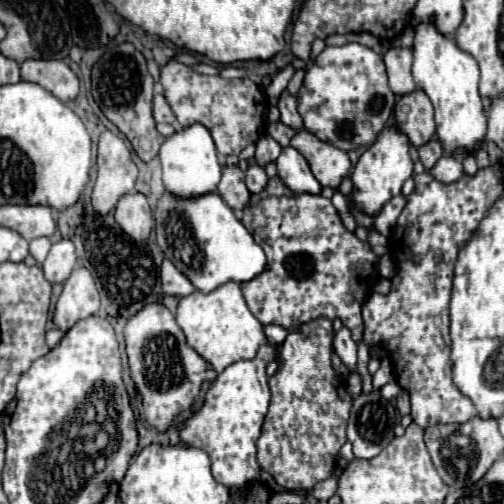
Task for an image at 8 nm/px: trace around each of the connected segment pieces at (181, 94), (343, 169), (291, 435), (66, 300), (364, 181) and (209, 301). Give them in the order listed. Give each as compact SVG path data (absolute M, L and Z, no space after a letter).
M168 61L162 67L160 83L164 87L164 95L176 113L180 127L190 127L194 123L204 125L218 149L220 155L240 155L240 151L260 139L258 129L264 127L266 113L266 95L264 91L248 77L244 79L222 79L208 77L190 71L188 65L178 61Z
M298 131L292 137L290 145L306 157L314 177L318 179L318 183L322 187L332 187L336 191L340 187L342 179L350 175L352 163L350 163L348 153L330 143L320 141L312 133Z
M314 319L292 331L278 351L278 371L270 377L270 411L258 439L258 461L286 491L310 493L316 483L326 481L346 439L352 399L330 365L332 323Z
M76 269L66 281L56 301L54 325L60 331L68 331L76 321L94 315L100 307L100 295L94 285L94 277L88 269Z
M388 127L378 135L378 141L362 153L356 167L352 169L350 179L354 183L354 207L360 213L376 217L392 197L400 195L402 185L408 177L412 177L412 159L410 147L406 145L406 137L402 137L394 127Z
M226 283L210 293L194 291L190 297L182 297L178 303L176 321L186 335L186 343L212 367L212 371L222 373L228 365L254 359L258 347L266 343L262 323L248 309L242 287L238 283Z

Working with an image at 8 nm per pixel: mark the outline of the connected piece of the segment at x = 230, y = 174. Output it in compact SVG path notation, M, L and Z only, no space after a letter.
M238 165L222 169L222 181L218 185L218 195L234 209L242 211L250 201L250 191L244 185L244 173Z

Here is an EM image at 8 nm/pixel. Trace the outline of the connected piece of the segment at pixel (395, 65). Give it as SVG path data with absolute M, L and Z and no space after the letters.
M392 47L384 53L384 63L394 95L408 95L416 89L412 79L412 49Z

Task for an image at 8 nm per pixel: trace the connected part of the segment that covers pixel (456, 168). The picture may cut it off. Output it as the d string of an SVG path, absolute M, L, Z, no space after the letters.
M444 155L444 157L438 159L438 165L434 165L434 169L430 169L430 173L442 183L454 183L454 181L458 181L462 177L464 171L462 171L460 161L456 161L454 157Z

